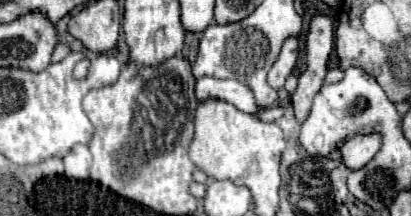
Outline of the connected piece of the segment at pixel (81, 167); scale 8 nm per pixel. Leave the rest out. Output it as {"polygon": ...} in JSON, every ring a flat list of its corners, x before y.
{"polygon":[[76,145,64,157,64,175,70,179,88,179,88,169,92,165,92,155,86,145]]}

